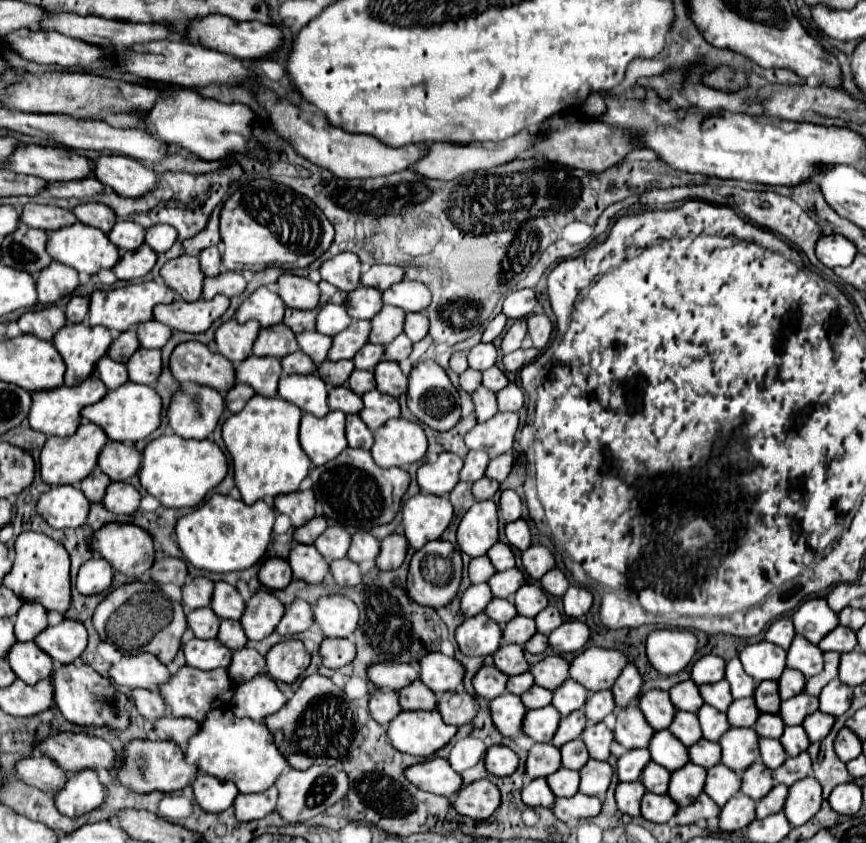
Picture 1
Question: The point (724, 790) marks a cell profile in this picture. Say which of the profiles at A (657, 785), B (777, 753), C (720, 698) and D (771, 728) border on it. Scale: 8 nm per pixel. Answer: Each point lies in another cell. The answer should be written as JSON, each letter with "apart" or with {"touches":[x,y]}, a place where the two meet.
{"A":"apart","B":"apart","C":"apart","D":"apart"}

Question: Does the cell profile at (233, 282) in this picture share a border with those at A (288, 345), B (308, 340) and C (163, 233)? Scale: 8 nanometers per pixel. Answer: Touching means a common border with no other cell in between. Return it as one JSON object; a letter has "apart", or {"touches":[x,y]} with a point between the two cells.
{"A":"apart","B":"apart","C":"apart"}

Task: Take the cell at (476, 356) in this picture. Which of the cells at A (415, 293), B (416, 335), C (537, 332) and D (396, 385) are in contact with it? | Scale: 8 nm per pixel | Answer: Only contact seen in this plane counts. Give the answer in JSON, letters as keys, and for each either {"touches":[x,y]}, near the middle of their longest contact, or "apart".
{"A":"apart","B":"apart","C":"apart","D":"apart"}

